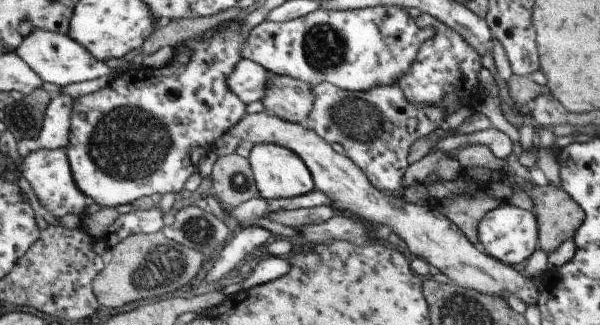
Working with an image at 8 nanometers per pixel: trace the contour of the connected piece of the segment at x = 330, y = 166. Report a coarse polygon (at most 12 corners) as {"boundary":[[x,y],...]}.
{"boundary":[[246,114],[212,151],[280,144],[339,212],[487,296],[537,305],[534,277],[480,251],[444,208],[384,193],[314,130]]}

